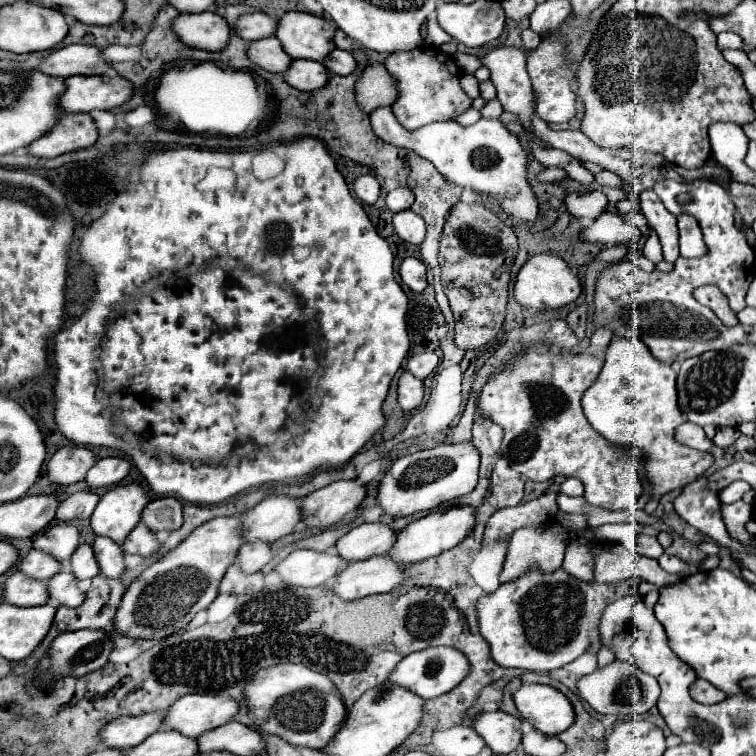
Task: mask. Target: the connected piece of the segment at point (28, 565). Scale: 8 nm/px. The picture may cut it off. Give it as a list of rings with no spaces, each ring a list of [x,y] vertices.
[[[30,550],[18,568],[24,574],[34,576],[36,580],[48,580],[50,576],[54,576],[62,570],[62,562],[58,562],[54,556],[42,552],[42,550]]]

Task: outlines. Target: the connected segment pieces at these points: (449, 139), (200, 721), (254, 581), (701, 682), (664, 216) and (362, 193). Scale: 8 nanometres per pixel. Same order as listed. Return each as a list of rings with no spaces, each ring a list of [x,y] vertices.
[[[380,106],[372,110],[370,124],[372,124],[374,134],[380,140],[390,142],[400,148],[414,150],[418,156],[430,160],[438,168],[438,172],[446,176],[446,180],[464,188],[498,196],[498,202],[502,204],[502,208],[518,220],[536,218],[538,202],[528,184],[526,152],[522,150],[518,138],[510,134],[500,120],[480,118],[472,126],[462,126],[458,122],[436,122],[416,132],[408,132],[406,128],[400,126],[390,106]]]
[[[188,694],[182,696],[166,712],[166,728],[178,730],[188,738],[198,738],[200,732],[228,724],[238,714],[238,702],[226,696]]]
[[[232,564],[220,584],[220,592],[232,592],[232,594],[252,594],[252,592],[260,592],[264,586],[264,574],[262,572],[254,572],[254,574],[246,574],[242,572],[242,568],[238,564]]]
[[[704,678],[694,680],[694,684],[690,686],[690,694],[696,702],[702,702],[702,704],[716,704],[726,698],[726,694],[720,688],[716,688],[714,684],[710,684]]]
[[[652,188],[642,190],[642,212],[648,220],[648,224],[656,230],[656,234],[660,236],[660,244],[662,244],[662,254],[664,260],[674,262],[680,254],[678,254],[678,228],[676,228],[676,216],[672,216],[664,204],[660,202],[660,198],[656,196],[656,192]]]
[[[366,174],[366,176],[360,176],[356,182],[354,182],[354,192],[356,196],[364,202],[364,204],[374,204],[380,196],[380,184],[376,180],[376,176],[372,174]]]

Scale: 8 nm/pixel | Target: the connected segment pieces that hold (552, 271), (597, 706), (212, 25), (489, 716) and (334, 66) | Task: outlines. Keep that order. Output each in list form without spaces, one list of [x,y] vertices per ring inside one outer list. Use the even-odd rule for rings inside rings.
[[[536,254],[532,256],[518,272],[516,284],[514,284],[514,298],[534,310],[554,310],[560,306],[566,306],[574,302],[582,292],[580,278],[572,274],[570,266],[558,256],[558,254]],[[544,306],[544,308],[542,308]]]
[[[614,660],[602,670],[594,670],[588,676],[582,676],[578,680],[578,692],[580,696],[598,712],[598,714],[612,714],[616,718],[626,716],[640,716],[646,714],[652,706],[656,706],[660,696],[660,686],[656,678],[640,672],[634,664],[624,664],[620,660]]]
[[[214,12],[180,14],[174,20],[174,32],[190,48],[208,52],[222,52],[230,42],[228,22]]]
[[[502,710],[482,712],[474,716],[472,726],[494,754],[510,754],[522,742],[522,722],[516,716],[510,716]]]
[[[334,48],[332,54],[328,54],[328,58],[324,60],[324,66],[330,68],[332,74],[338,74],[338,76],[348,76],[356,70],[356,60],[352,56],[352,52],[346,52],[346,50],[338,50]]]

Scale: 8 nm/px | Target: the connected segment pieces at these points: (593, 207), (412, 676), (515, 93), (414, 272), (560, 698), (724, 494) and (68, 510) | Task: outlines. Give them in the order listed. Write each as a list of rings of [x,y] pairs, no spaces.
[[[592,190],[592,192],[572,192],[566,196],[566,210],[574,216],[574,218],[590,218],[594,220],[596,216],[600,216],[606,210],[606,196],[600,190]]]
[[[430,646],[406,656],[390,674],[390,682],[402,684],[404,688],[410,688],[412,692],[428,700],[428,698],[436,698],[440,694],[448,694],[450,690],[454,690],[468,676],[468,672],[470,672],[470,664],[460,650],[452,646]]]
[[[500,46],[482,56],[482,66],[490,70],[504,112],[516,114],[522,122],[532,122],[534,94],[526,72],[526,54],[518,48]]]
[[[406,258],[400,264],[400,278],[412,292],[422,292],[426,288],[426,266],[418,258]]]
[[[522,684],[512,698],[522,718],[546,736],[558,736],[574,724],[572,704],[552,686]]]
[[[742,480],[732,482],[732,484],[728,484],[724,490],[720,490],[720,502],[736,502],[736,500],[740,500],[740,498],[744,496],[744,492],[748,492],[748,490],[750,490],[750,486],[748,486],[746,482],[742,482]]]
[[[92,490],[76,492],[76,494],[68,496],[58,506],[56,518],[64,520],[64,522],[70,522],[70,520],[76,520],[76,518],[90,518],[90,514],[94,512],[98,500],[100,500],[100,496],[96,492],[92,492]]]

